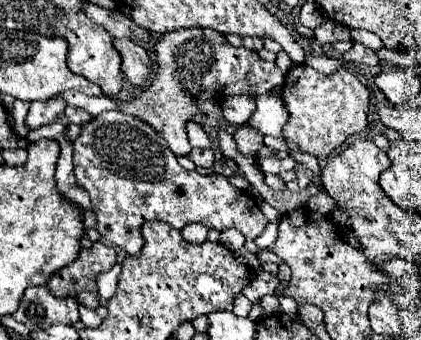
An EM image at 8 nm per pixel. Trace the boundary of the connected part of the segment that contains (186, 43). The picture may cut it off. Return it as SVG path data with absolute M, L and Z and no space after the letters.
M202 27L164 33L162 39L156 43L156 63L158 63L158 73L152 85L142 89L134 101L128 101L124 105L112 103L106 95L88 97L78 91L66 91L62 93L62 97L68 101L68 105L80 107L94 117L112 109L130 113L146 121L148 125L152 125L166 139L174 155L186 157L192 151L192 147L186 139L184 123L190 121L190 117L198 113L198 107L182 107L182 95L196 95L204 89L214 89L218 95L256 97L258 93L270 93L272 87L278 87L284 83L284 73L278 69L276 63L268 63L260 59L256 51L232 47L222 33L202 29Z

